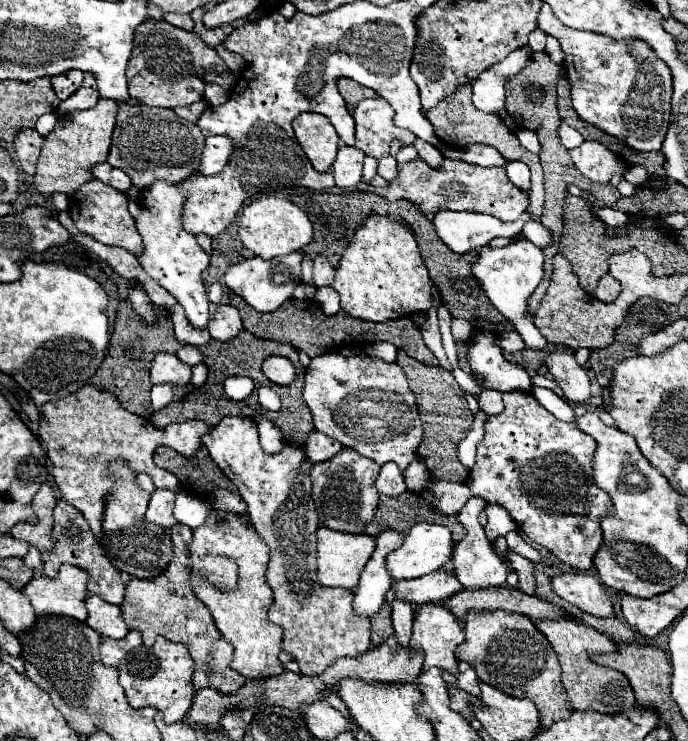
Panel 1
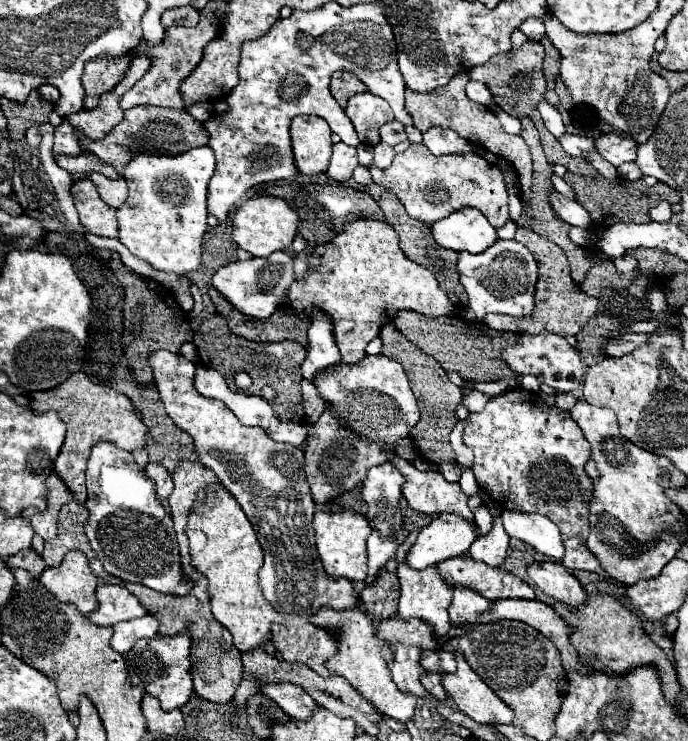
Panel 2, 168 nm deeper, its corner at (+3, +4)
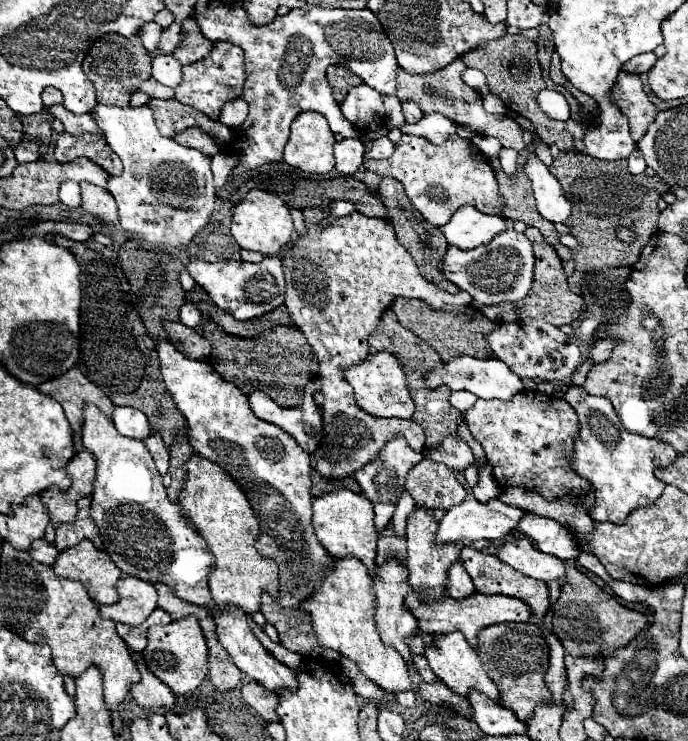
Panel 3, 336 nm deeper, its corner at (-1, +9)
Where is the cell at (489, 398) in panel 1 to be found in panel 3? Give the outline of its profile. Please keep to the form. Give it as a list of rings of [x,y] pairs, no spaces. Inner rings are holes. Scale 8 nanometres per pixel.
[[[454,391],[454,393],[450,395],[450,405],[464,413],[468,407],[472,407],[472,405],[476,403],[476,399],[478,399],[478,397],[476,397],[474,393],[468,393],[468,391]]]

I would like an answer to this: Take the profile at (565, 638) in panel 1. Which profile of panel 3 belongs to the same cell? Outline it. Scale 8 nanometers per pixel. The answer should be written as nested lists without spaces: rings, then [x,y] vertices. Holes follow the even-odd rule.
[[[410,593],[404,599],[404,605],[418,619],[418,625],[420,625],[422,633],[444,635],[444,633],[460,631],[460,633],[466,635],[466,639],[472,645],[474,645],[474,639],[476,639],[476,635],[478,635],[480,629],[484,629],[488,625],[502,623],[502,621],[528,621],[530,613],[532,613],[532,609],[528,607],[528,603],[518,601],[514,597],[508,597],[508,595],[482,595],[482,593],[476,593],[476,595],[466,597],[462,601],[454,601],[452,597],[444,597],[444,599],[432,601],[432,603],[420,603],[418,597],[414,593]]]

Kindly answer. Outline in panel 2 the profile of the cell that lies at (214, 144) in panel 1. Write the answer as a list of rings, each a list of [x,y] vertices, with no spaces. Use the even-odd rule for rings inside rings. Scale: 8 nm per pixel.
[[[208,146],[192,148],[178,156],[136,152],[124,168],[128,186],[126,202],[116,210],[118,240],[154,268],[186,276],[200,266],[202,236],[208,228],[206,192],[214,174],[214,154]]]

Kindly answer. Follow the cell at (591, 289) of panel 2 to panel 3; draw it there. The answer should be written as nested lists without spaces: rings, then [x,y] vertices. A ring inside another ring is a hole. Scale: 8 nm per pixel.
[[[560,153],[558,159],[554,159],[550,173],[562,183],[562,189],[572,189],[572,193],[568,193],[570,201],[572,201],[572,215],[566,221],[566,225],[572,227],[572,235],[580,241],[580,249],[572,251],[574,261],[576,261],[576,269],[584,269],[584,273],[588,269],[618,269],[618,267],[632,267],[644,245],[650,241],[650,237],[658,231],[658,199],[662,199],[664,193],[670,191],[668,183],[664,179],[660,179],[658,175],[648,177],[646,173],[642,175],[632,175],[626,169],[626,161],[604,161],[604,159],[594,159],[582,153]],[[618,225],[626,225],[632,227],[636,233],[636,239],[632,243],[622,243],[616,241],[616,227]]]

